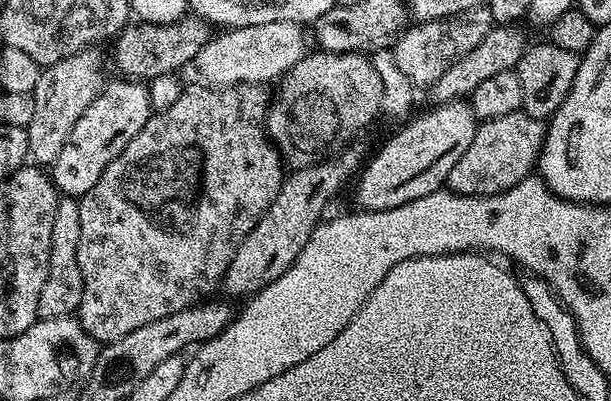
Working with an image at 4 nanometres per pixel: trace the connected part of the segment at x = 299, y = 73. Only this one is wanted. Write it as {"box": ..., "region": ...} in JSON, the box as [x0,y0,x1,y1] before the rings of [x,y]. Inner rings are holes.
{"box":[265,49,381,167],"region":[[[315,49],[315,52],[312,50],[286,71],[278,80],[277,86],[279,92],[276,95],[274,92],[270,100],[265,126],[280,155],[292,155],[299,167],[321,163],[344,150],[354,140],[351,138],[361,134],[374,121],[375,114],[378,116],[381,111],[381,77],[377,77],[377,69],[371,64],[370,58],[358,51],[333,53],[322,49]]]}

